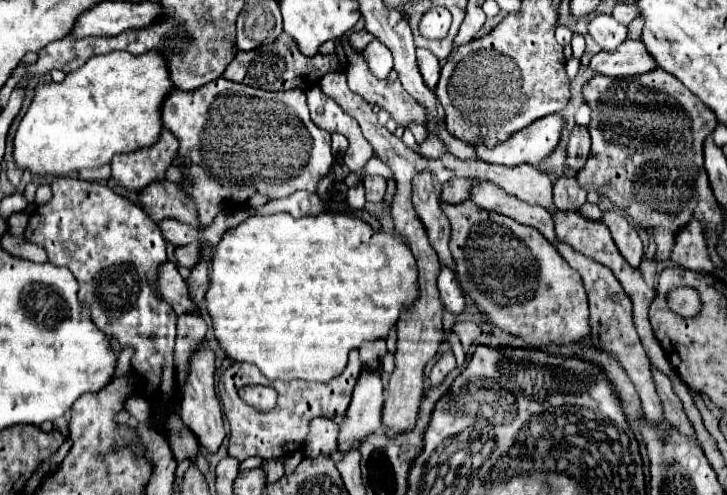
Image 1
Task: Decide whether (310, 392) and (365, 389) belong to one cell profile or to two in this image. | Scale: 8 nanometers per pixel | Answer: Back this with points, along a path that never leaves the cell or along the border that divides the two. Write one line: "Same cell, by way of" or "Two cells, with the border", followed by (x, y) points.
Two cells, with the border (339, 421), (346, 415), (358, 376), (364, 367)

